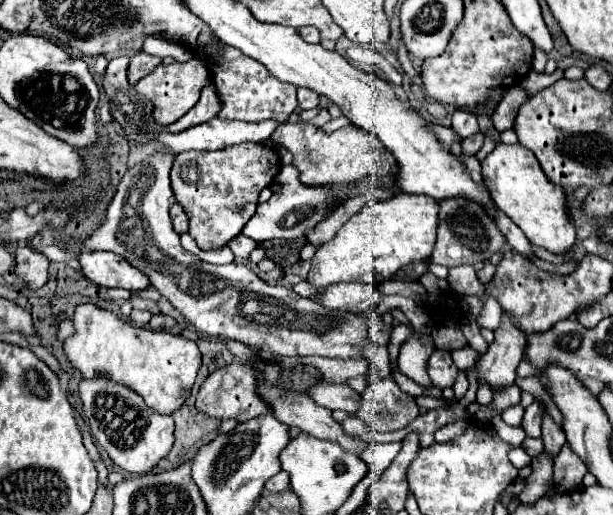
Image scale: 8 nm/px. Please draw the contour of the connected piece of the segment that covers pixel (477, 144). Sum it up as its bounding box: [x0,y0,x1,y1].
[458,133,484,161]

